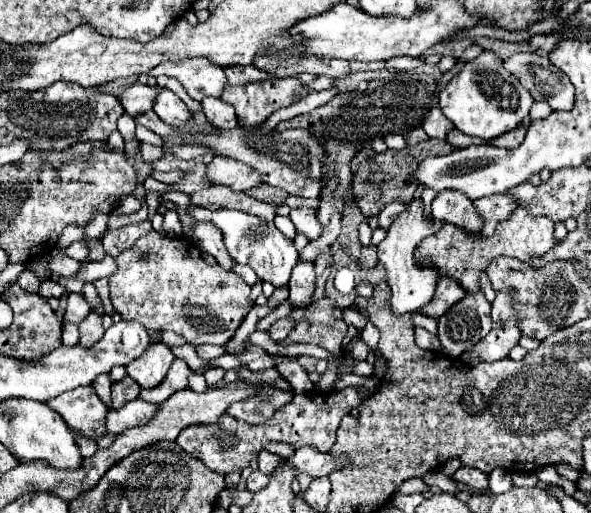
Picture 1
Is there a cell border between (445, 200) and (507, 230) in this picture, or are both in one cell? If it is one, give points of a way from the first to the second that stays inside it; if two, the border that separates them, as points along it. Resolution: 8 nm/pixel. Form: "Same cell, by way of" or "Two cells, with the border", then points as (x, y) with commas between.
Two cells, with the border (443, 224), (451, 223), (453, 226), (458, 226), (461, 230), (466, 230), (469, 234), (479, 234), (479, 232), (482, 232)

